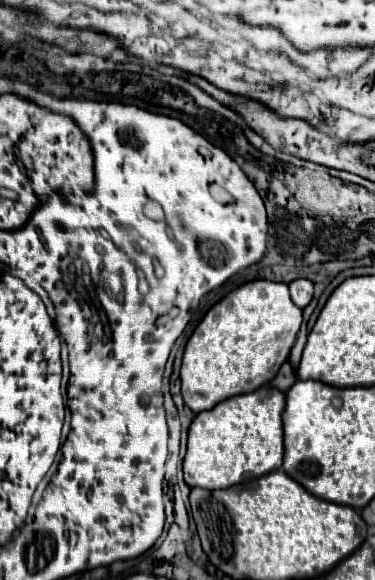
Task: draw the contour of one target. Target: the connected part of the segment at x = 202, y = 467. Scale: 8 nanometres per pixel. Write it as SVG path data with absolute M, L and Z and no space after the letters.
M263 385L253 393L229 397L213 409L197 413L189 427L189 443L183 459L185 483L189 487L227 489L277 471L283 463L283 407L285 393L273 385Z

